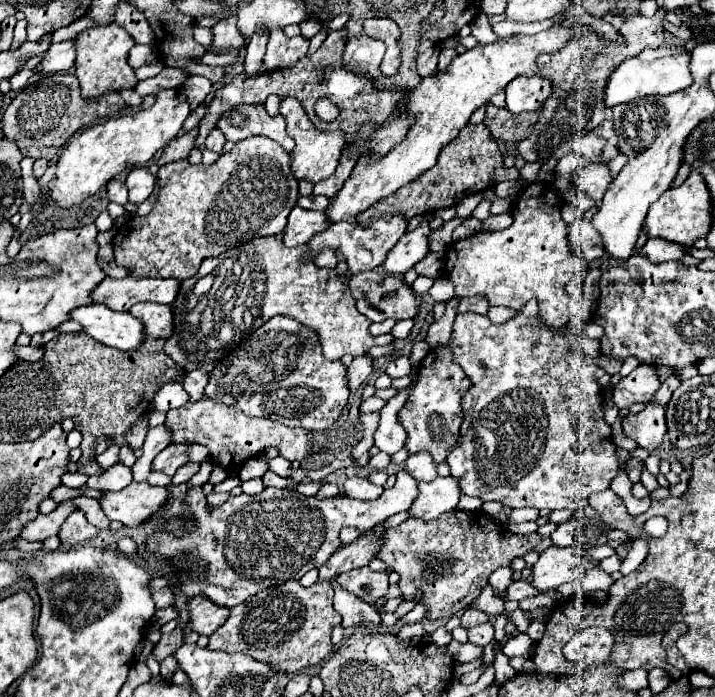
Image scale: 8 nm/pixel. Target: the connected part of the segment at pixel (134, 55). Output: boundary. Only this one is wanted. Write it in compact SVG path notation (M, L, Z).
M135 44L131 50L129 50L129 64L137 70L141 68L143 64L149 64L157 58L157 52L153 46L141 46L141 44Z

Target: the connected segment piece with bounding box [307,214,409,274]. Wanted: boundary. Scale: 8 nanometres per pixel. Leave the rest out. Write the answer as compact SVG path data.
M383 214L377 220L373 220L371 226L361 226L359 222L351 224L351 222L345 222L345 220L335 222L331 228L327 228L325 232L315 234L315 238L311 238L311 244L307 244L309 246L309 256L313 258L315 252L319 252L323 246L331 246L345 258L345 262L349 264L351 274L357 274L361 270L373 270L377 266L383 266L383 262L387 258L387 252L405 234L407 222L409 220L403 214Z

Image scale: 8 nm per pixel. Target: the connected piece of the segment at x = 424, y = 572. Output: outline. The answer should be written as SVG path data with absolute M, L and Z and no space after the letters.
M451 510L437 520L425 522L409 518L397 528L389 528L377 558L401 576L399 588L405 600L411 600L421 592L421 604L427 606L429 618L451 618L481 594L493 570L511 566L513 558L521 558L529 550L541 554L549 546L551 538L541 538L537 532L529 536L511 534L483 510Z

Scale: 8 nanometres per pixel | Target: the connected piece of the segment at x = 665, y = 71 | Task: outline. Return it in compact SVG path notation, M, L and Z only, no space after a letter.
M687 52L677 54L677 56L665 56L657 58L653 62L641 62L637 58L625 60L609 78L607 82L607 94L605 94L605 106L607 114L611 112L613 106L631 102L633 98L643 98L643 96L655 96L655 94L673 94L689 88L693 84L691 72L689 72L689 62L691 56Z

